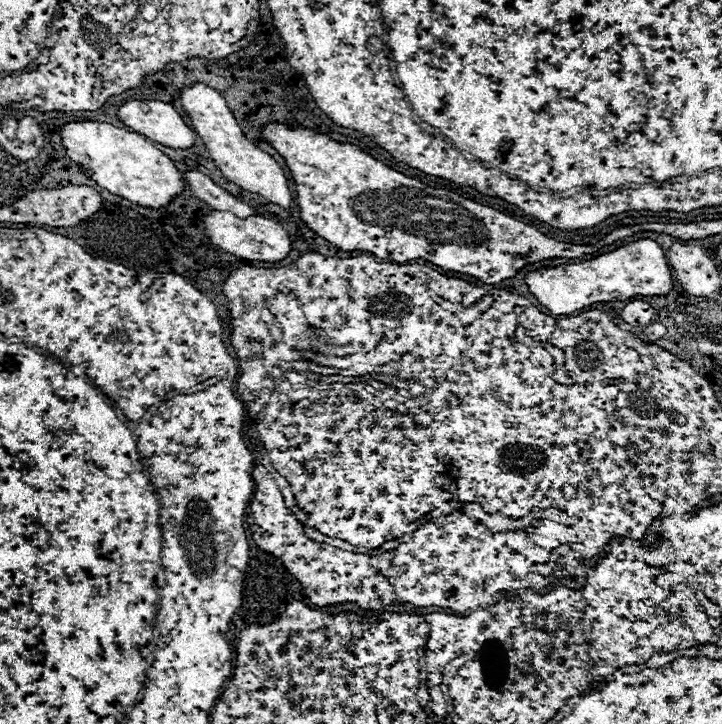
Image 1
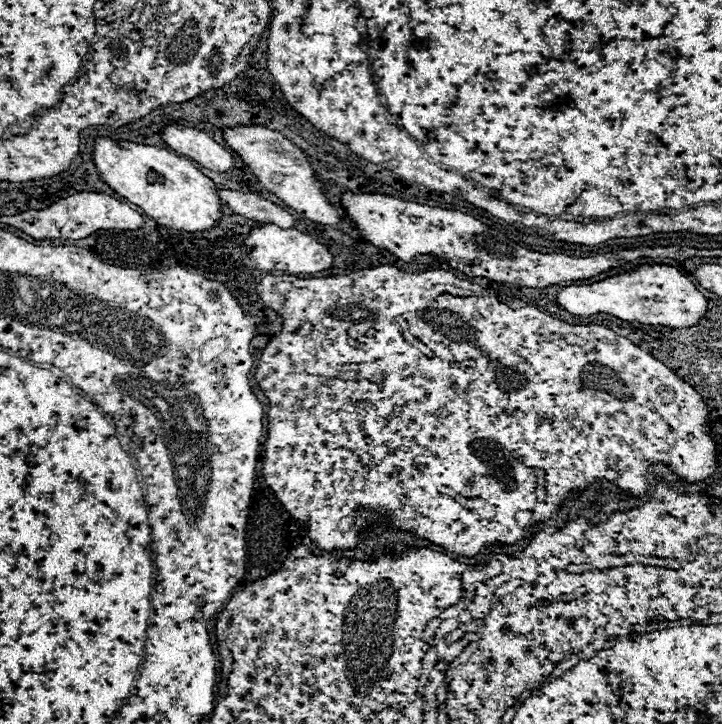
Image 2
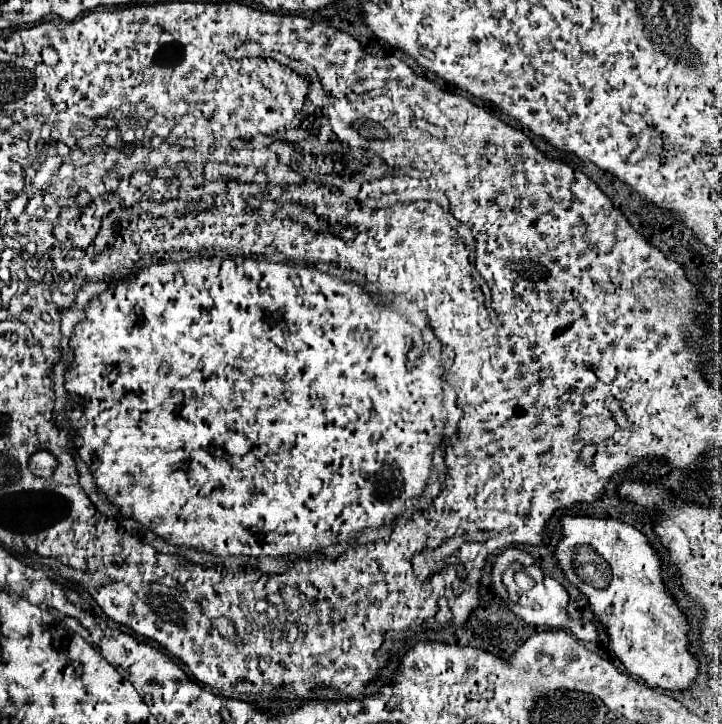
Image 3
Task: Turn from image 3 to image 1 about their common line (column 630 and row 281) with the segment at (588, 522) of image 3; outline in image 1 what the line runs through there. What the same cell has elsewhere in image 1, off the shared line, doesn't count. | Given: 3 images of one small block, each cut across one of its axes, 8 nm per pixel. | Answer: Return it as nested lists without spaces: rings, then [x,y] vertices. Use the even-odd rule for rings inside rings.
[[[638,240],[586,262],[540,268],[526,276],[526,284],[544,308],[552,314],[568,316],[596,302],[624,302],[634,296],[666,296],[674,288],[674,278],[664,250],[654,240]]]

